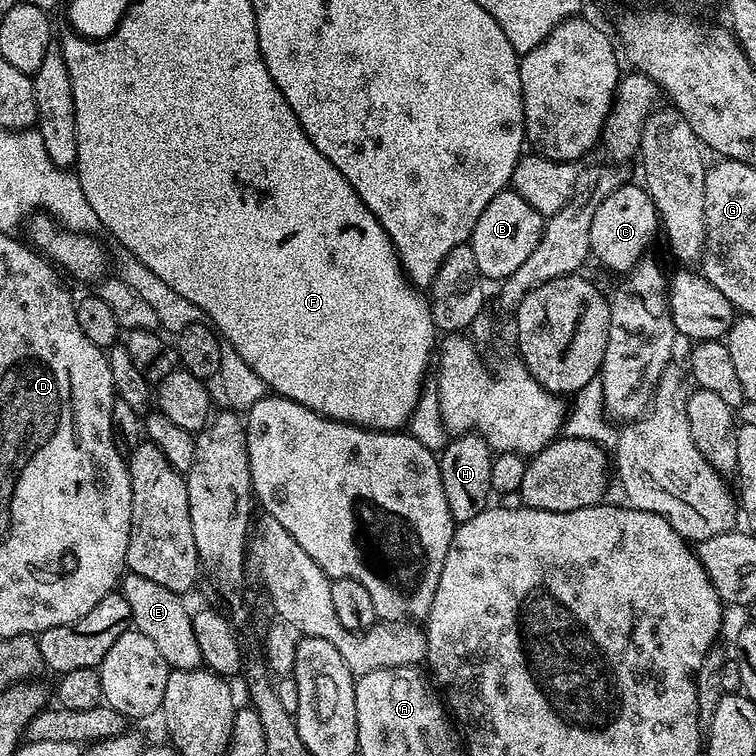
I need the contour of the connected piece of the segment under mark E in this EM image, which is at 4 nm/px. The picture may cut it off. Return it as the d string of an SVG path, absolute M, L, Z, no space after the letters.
M125 571L118 590L130 605L131 627L154 642L162 658L166 658L169 669L190 670L203 665L202 650L198 650L198 641L194 638L192 612L184 605L185 597L181 593L166 590L166 586L158 586L158 582L150 582L150 578L142 578L142 574L130 571Z

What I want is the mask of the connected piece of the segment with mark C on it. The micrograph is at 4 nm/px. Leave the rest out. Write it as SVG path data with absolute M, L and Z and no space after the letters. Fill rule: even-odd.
M625 182L594 210L589 238L591 255L597 256L610 271L624 274L645 259L647 252L644 251L655 236L658 236L658 217L650 194L639 183Z

